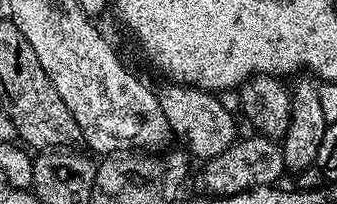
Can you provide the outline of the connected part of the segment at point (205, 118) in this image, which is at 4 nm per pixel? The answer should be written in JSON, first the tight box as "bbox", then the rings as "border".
{"bbox":[158,82,235,162],"border":[[[174,82],[164,83],[163,89],[158,89],[159,105],[171,127],[174,139],[180,140],[182,147],[189,150],[196,161],[206,162],[214,156],[225,154],[229,146],[235,143],[235,120],[231,112],[222,104],[220,97],[213,92]]]}

